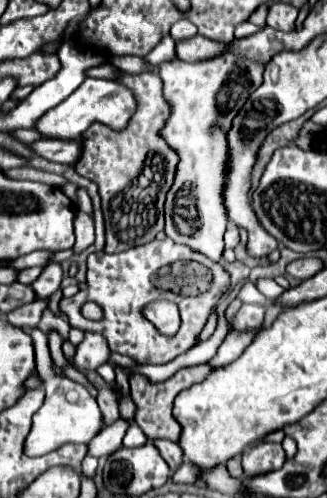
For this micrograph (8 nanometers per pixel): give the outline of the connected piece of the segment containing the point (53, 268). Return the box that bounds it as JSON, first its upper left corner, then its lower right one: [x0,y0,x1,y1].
[30,264,62,298]

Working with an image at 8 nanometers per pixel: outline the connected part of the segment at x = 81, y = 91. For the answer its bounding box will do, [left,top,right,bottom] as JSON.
[36,78,138,140]

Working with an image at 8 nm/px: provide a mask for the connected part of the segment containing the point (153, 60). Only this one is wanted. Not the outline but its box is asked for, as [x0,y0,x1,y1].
[144,34,174,66]

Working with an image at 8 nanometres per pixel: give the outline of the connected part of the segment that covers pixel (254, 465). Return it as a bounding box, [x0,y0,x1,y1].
[242,442,286,476]

